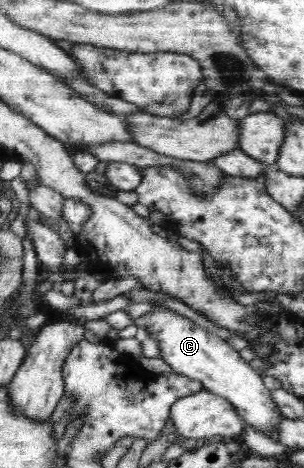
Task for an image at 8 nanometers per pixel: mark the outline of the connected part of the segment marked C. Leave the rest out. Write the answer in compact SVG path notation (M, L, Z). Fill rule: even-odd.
M166 307L148 312L134 320L134 323L144 328L148 336L158 342L160 356L170 365L172 371L202 383L207 391L229 400L241 413L245 424L249 423L260 429L281 416L274 407L269 390L262 382L263 375L255 371L235 347L208 332L204 326L197 326L184 314L178 314Z

